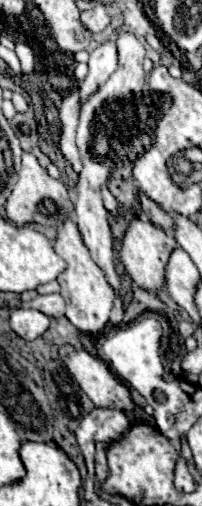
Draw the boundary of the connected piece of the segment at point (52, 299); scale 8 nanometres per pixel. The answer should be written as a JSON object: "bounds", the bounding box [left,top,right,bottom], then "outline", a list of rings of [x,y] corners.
{"bounds":[22,294,66,318],"outline":[[[60,294],[38,296],[38,298],[34,298],[32,302],[24,302],[22,306],[26,306],[26,308],[34,308],[34,310],[40,310],[40,312],[44,312],[44,314],[50,316],[50,318],[60,318],[60,316],[64,316],[64,310],[66,310],[64,298],[62,298]]]}

